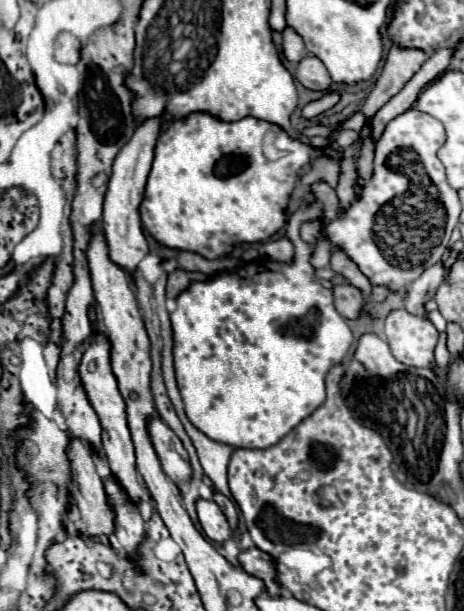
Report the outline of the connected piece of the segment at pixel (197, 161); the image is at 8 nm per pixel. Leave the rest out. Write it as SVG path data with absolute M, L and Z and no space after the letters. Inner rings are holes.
M193 113L185 119L169 123L157 139L153 167L145 185L143 203L139 205L141 223L159 245L191 251L205 259L217 259L231 253L229 243L265 241L287 223L285 209L299 177L299 169L315 157L317 151L313 147L287 137L279 127L267 121L243 117L239 121L225 123L209 113ZM267 131L277 135L275 147L285 151L285 155L277 161L269 161L263 155L263 137Z

